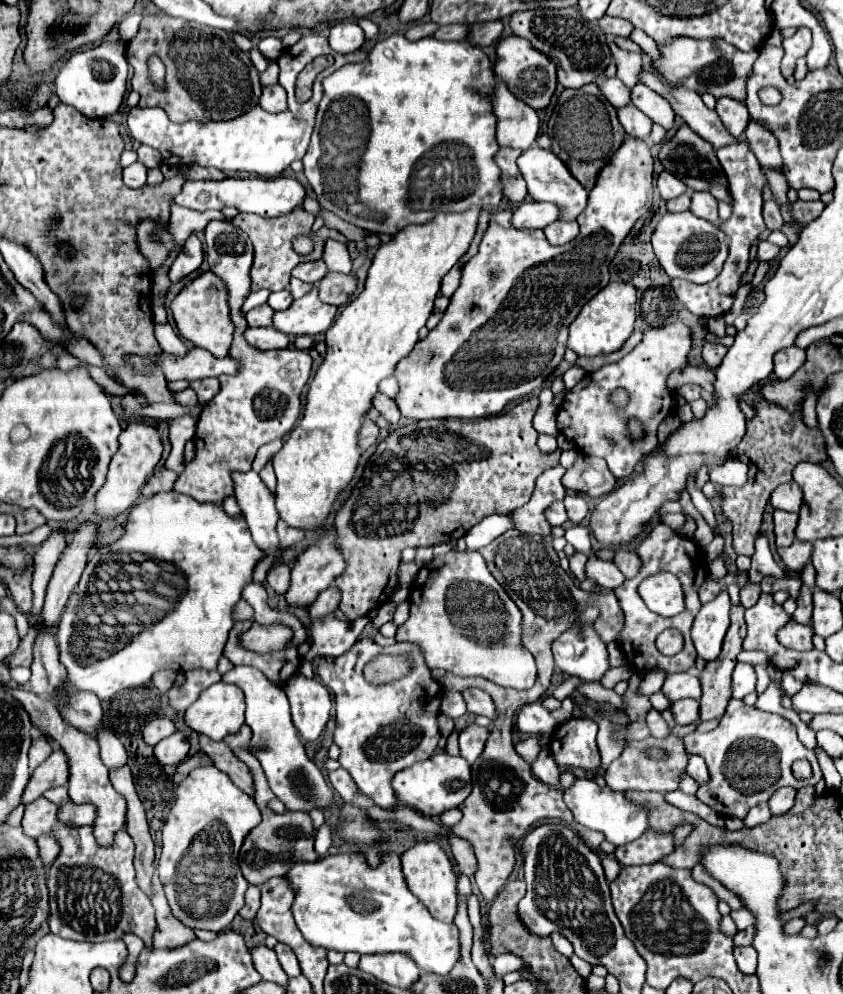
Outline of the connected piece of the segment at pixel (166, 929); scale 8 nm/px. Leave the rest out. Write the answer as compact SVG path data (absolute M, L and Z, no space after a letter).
M154 877L154 897L152 897L152 905L156 909L156 933L154 933L154 945L158 949L176 949L176 947L184 947L184 943L190 943L192 939L196 939L194 931L184 927L172 913L170 907L166 903L162 885L158 881L158 877Z

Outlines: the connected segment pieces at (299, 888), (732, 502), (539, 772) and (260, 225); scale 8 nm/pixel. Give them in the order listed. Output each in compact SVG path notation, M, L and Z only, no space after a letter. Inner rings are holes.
M342 853L342 855L328 855L312 863L296 863L290 867L288 875L284 875L288 885L292 887L294 901L292 901L292 915L302 931L304 939L310 941L312 945L324 947L324 949L336 949L342 953L356 951L356 953L408 953L416 965L426 971L426 973L438 973L446 975L454 963L458 961L458 929L456 925L448 923L438 923L430 911L426 911L424 905L408 891L402 867L400 867L400 857L396 853L386 853L384 861L376 867L370 869L364 863L362 855L356 853Z
M760 399L752 405L756 409L756 415L746 421L746 435L740 441L738 447L734 447L728 457L744 461L748 465L748 481L742 487L722 487L720 495L720 507L726 519L732 525L732 537L734 537L734 551L740 555L754 555L754 541L760 533L762 515L768 503L768 497L774 487L778 487L784 481L792 479L792 469L802 463L824 463L826 451L824 451L824 439L818 429L808 429L802 421L802 409L796 413L786 411L778 403Z
M542 749L538 753L538 757L530 763L532 767L532 773L542 781L542 783L550 783L550 785L556 785L558 783L558 767L556 767L556 761L552 759L552 755L548 755L548 749Z
M292 211L292 215L282 215L282 217L276 217L276 219L264 219L260 215L250 215L250 213L238 213L234 219L232 219L232 225L244 229L248 233L248 237L252 239L252 245L254 245L254 265L252 265L252 271L250 271L250 279L252 279L252 291L258 291L258 289L268 289L268 291L282 291L288 287L290 283L290 271L298 265L298 263L304 263L304 261L314 261L314 259L320 259L322 257L322 251L324 251L324 243L328 239L336 239L338 243L348 243L348 239L334 231L334 229L328 229L328 227L322 227L320 229L320 235L314 237L314 251L310 255L298 255L294 249L292 249L292 237L298 235L298 233L310 233L310 227L312 227L312 215L306 215L304 211Z

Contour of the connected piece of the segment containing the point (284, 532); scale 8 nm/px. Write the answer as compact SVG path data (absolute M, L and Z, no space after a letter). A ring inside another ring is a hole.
M282 519L278 521L276 531L278 531L278 537L280 537L280 547L284 547L284 549L290 547L290 545L296 545L304 537L304 531L300 531L298 527L288 527L288 523L284 523Z

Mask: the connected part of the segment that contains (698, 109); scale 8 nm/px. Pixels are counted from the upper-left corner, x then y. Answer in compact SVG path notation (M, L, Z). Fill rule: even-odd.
M652 69L640 71L640 83L652 87L652 91L656 91L658 95L664 95L668 103L672 103L676 115L680 115L694 133L698 133L702 139L712 143L714 149L740 143L738 137L728 135L728 129L720 123L720 117L702 103L702 97L696 91L688 91L688 87L676 87L664 83L664 79L660 79L660 73Z

